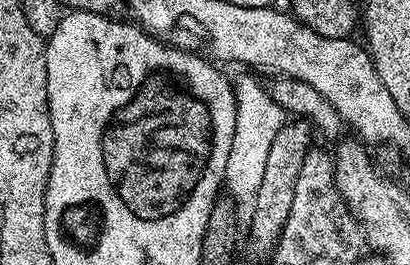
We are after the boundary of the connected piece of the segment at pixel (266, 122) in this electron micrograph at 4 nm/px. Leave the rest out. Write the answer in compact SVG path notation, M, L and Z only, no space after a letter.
M254 79L237 80L234 83L234 102L238 104L236 113L236 133L232 149L228 153L228 165L224 187L229 198L242 209L253 208L257 199L257 190L264 176L264 165L267 164L268 149L276 138L277 131L284 124L284 112L276 101L272 101L269 90Z

